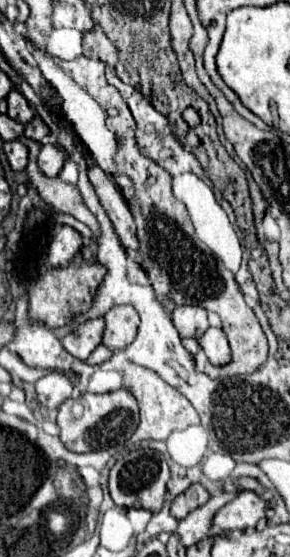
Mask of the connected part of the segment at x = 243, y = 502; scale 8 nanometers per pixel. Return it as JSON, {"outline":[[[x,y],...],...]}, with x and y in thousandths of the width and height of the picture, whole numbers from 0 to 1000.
{"outline":[[[831,880],[797,901],[783,901],[734,930],[734,941],[762,952],[845,952],[879,944],[893,930],[921,923],[928,905],[879,883]]]}

